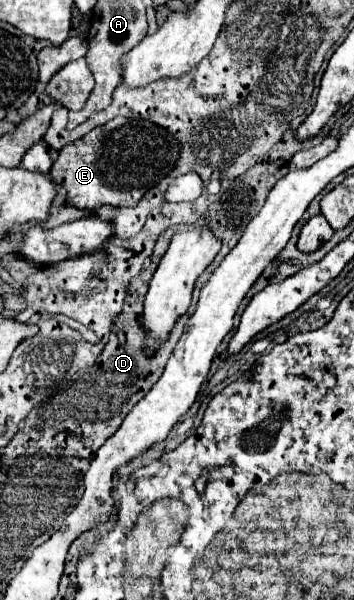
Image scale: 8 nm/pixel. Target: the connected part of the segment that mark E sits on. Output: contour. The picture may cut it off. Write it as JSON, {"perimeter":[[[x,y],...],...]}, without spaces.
{"perimeter":[[[115,117],[107,121],[105,125],[95,127],[89,131],[85,137],[65,145],[59,151],[59,157],[55,159],[49,175],[55,183],[63,185],[67,189],[67,203],[77,205],[77,209],[87,209],[95,211],[103,205],[113,205],[113,207],[135,207],[139,199],[143,197],[145,191],[155,187],[175,165],[179,155],[179,143],[161,127],[157,127],[151,121],[141,121],[141,119],[125,119],[125,117]]]}

